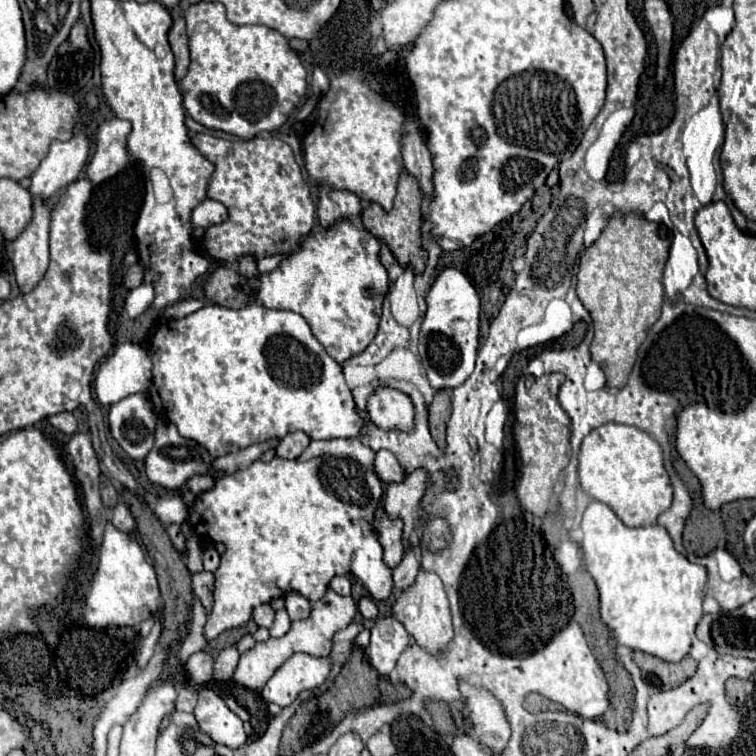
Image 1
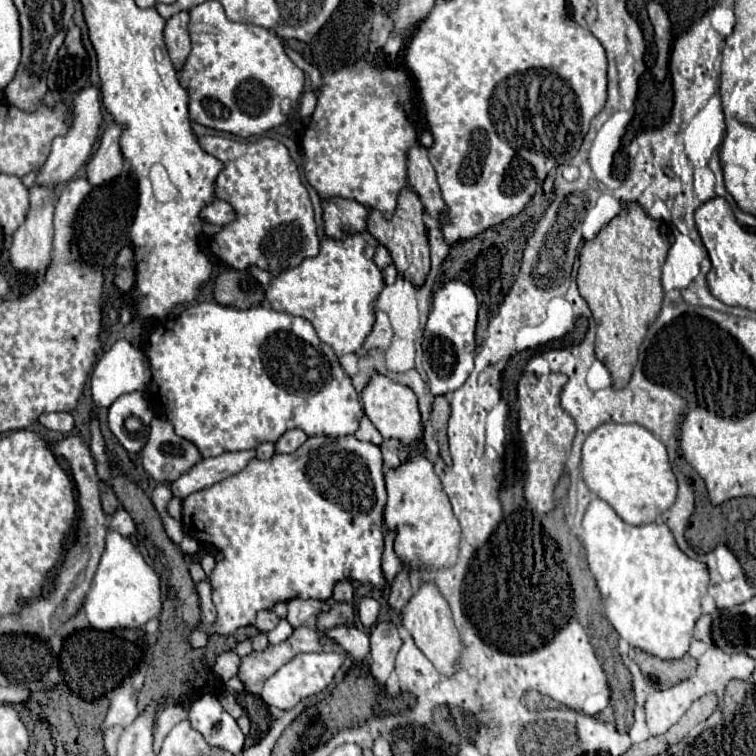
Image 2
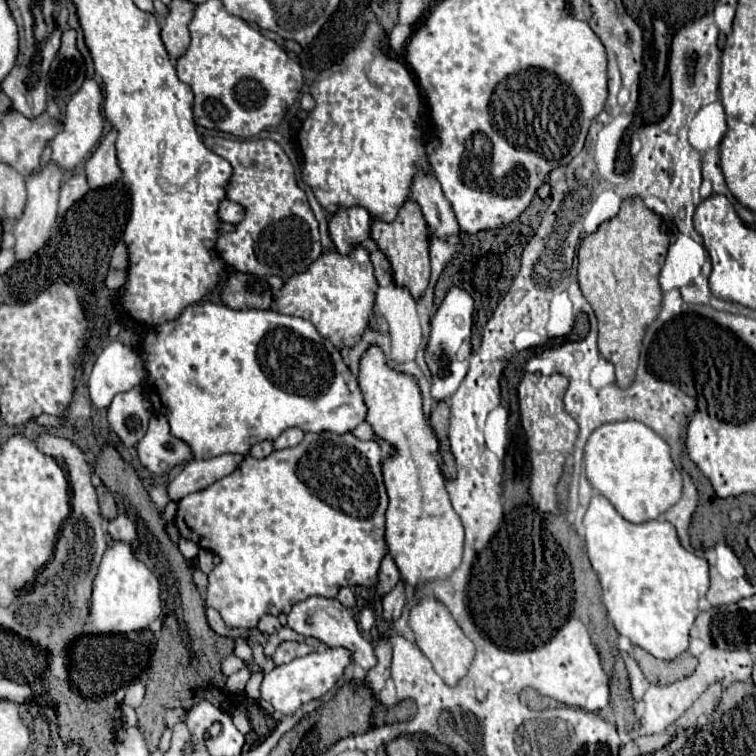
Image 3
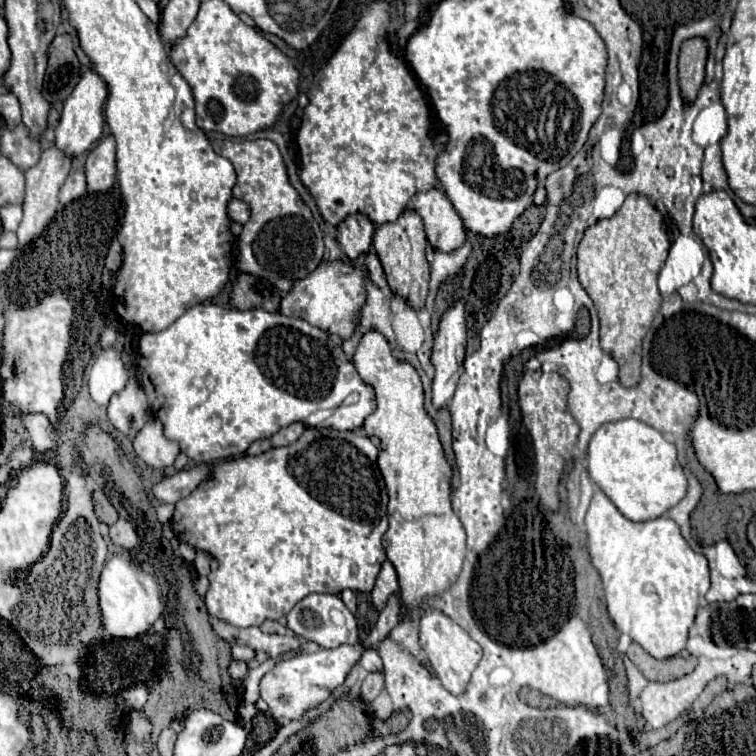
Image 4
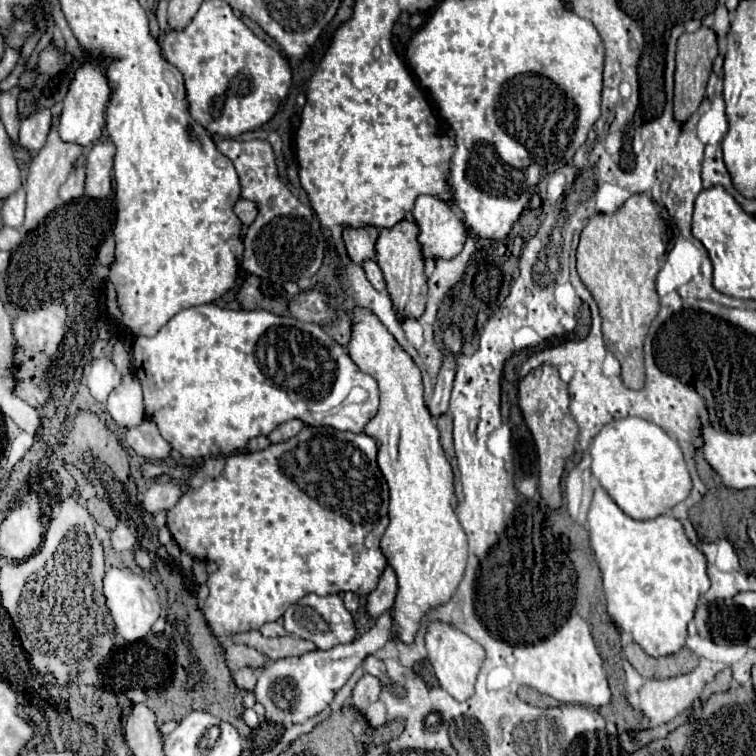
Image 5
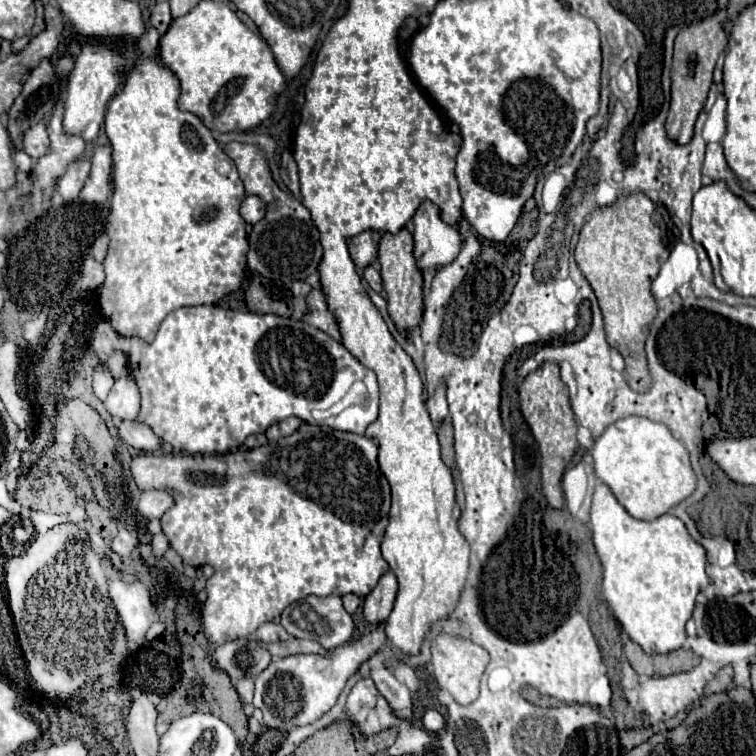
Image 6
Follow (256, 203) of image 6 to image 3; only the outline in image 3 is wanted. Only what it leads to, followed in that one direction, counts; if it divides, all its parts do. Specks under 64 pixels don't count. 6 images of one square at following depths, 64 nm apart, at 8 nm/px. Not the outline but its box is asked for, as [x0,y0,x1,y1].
[218,200,244,224]

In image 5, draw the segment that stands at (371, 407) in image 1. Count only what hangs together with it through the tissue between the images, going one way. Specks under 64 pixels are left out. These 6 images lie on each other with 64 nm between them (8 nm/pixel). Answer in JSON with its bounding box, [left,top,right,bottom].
[348,308,468,642]

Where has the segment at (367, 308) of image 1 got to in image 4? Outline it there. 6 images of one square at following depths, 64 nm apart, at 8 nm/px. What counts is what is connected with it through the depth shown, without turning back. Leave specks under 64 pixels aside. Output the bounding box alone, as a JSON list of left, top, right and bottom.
[280,260,368,340]

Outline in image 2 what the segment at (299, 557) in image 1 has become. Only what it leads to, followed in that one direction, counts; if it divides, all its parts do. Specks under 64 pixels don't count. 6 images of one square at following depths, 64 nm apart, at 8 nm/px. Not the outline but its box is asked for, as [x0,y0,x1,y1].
[182,436,386,634]

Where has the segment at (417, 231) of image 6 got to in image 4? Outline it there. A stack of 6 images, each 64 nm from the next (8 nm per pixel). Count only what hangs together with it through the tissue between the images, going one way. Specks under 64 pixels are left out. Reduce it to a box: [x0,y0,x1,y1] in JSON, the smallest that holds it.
[408,188,464,252]

